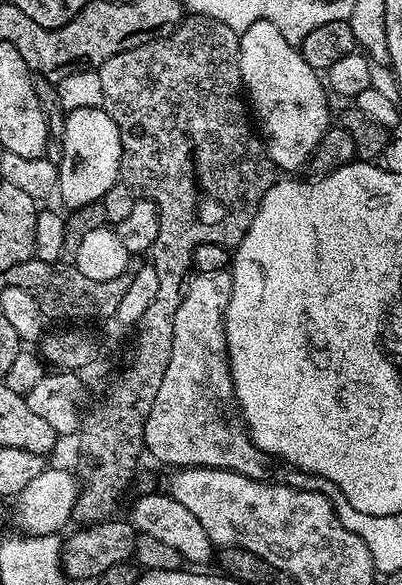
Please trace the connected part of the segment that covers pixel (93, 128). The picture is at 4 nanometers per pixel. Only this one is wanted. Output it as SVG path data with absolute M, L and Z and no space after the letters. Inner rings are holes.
M83 107L82 109L68 110L65 119L65 130L61 136L63 139L63 156L57 170L57 189L61 201L66 205L66 210L72 211L84 205L95 205L100 202L107 191L121 177L121 140L119 139L119 127L115 127L115 119L107 115L103 107Z

